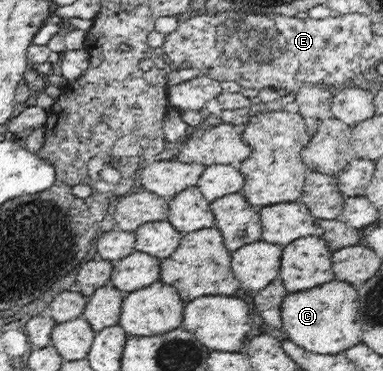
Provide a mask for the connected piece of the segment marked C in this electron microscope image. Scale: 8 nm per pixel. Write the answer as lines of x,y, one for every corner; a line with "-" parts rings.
336,279
310,291
288,293
282,302
282,330
286,332
288,339
306,351
328,355
344,353
363,342
356,299
356,289

